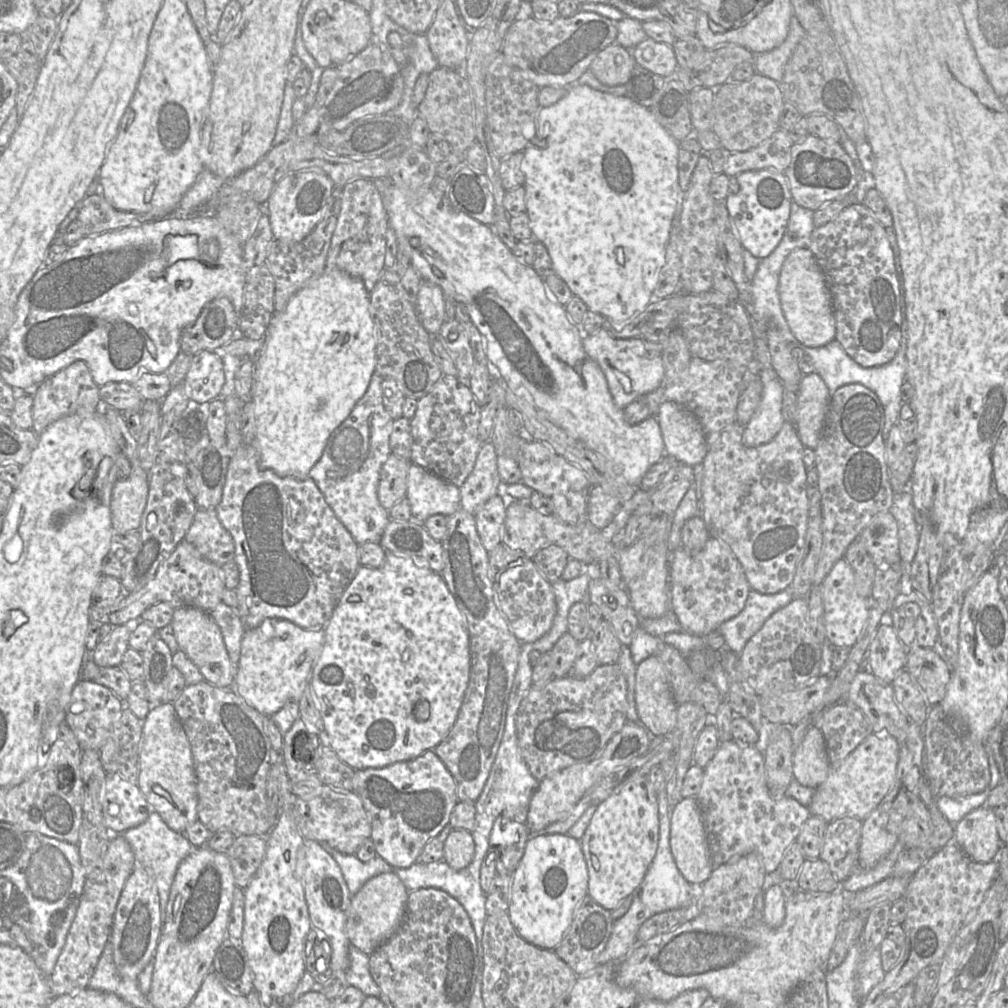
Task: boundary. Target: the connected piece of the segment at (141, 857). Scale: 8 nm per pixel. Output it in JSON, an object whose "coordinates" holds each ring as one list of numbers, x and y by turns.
{"coordinates":[[152,810,151,814,147,818,147,820,139,826,134,828,130,828,122,833,123,837,131,846,134,856,136,859,137,864,143,865,148,872,152,873,152,876,155,879,156,886,158,889,159,899,160,899,160,908,162,914,162,923,163,917,165,916,166,906,169,901,171,886,174,881,177,869,180,863,193,851,194,847,186,835,184,833,179,833,167,826,167,824,163,821,161,816]]}

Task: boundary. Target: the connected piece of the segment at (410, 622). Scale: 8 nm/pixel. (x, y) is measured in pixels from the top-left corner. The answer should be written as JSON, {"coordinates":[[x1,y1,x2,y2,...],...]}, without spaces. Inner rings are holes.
{"coordinates":[[386,555,380,567,360,566,342,595,331,619,324,628,324,644,311,674,311,685,321,713,330,747,338,757,355,770,380,768,397,761,414,759,434,748,454,725,470,677,470,639,468,624,441,574,430,570,418,558]]}

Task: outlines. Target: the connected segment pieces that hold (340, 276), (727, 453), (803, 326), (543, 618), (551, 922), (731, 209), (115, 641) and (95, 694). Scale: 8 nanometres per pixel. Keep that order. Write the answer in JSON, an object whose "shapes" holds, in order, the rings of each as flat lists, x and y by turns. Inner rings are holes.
{"shapes":[[[326,267,319,277,302,287,292,296,284,311,273,314,263,340,261,349,255,357,250,399,253,404,256,426,255,448,259,452,262,468,270,469,281,477,305,479,309,477,311,468,321,458,329,436,350,415,358,400,366,392,370,379,375,372,375,326,371,316,370,295,363,280,339,269]],[[785,421,777,435,768,443,758,447,746,447,742,443,744,425,738,422,727,426,710,444,708,453,702,461,703,477,701,482,701,516,710,536,724,541,739,560,751,590,762,594,773,594,785,590,792,582,797,563,802,555,808,523,809,503,807,497,807,468,803,462,804,445,798,437,793,424]],[[796,248,786,257,779,275,778,290,784,317,798,342,817,348,835,340,832,295,824,273,808,248]],[[500,542,489,552,489,576,500,612,521,643,535,642,550,630,557,612,555,595,532,558]],[[566,834,531,835,512,876,508,915,527,942,555,949,569,929,574,912,588,894,588,870,580,841]],[[753,170,736,176,739,191,728,194,725,204,733,227,743,248,754,257,769,256,780,243,787,228,792,195,784,173,772,170]],[[130,620,126,624,113,626,111,633,104,640,98,641,95,649,89,653,97,666,117,667,129,647,128,640,133,625,139,620]],[[82,679,75,684,70,702,65,707,65,721,73,731,82,752,87,749,100,751,124,706,124,701,103,685]]]}

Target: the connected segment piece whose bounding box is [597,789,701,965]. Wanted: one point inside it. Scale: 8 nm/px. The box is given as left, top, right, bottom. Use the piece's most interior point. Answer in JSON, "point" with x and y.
{"point":[663,888]}

